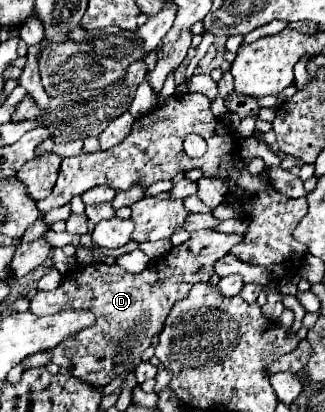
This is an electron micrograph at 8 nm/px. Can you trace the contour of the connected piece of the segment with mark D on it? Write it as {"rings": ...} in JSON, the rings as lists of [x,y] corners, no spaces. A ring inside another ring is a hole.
{"rings":[[[194,231],[190,239],[172,247],[166,257],[156,261],[142,273],[126,273],[118,265],[90,263],[68,271],[54,291],[38,291],[30,301],[30,311],[36,317],[54,315],[64,309],[86,309],[94,313],[96,323],[66,337],[60,345],[44,351],[50,355],[46,369],[50,373],[70,373],[92,387],[104,387],[142,361],[140,355],[152,345],[152,339],[162,333],[164,321],[172,305],[188,295],[192,285],[206,283],[214,275],[214,263],[228,255],[240,243],[242,235],[226,235],[218,231]]]}

